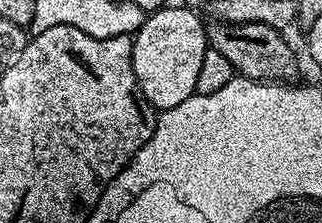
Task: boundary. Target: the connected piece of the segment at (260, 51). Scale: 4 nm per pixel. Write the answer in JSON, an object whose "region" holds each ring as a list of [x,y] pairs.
{"region":[[[214,22],[206,31],[208,46],[220,52],[241,77],[271,84],[290,84],[297,79],[294,78],[298,74],[298,62],[294,59],[294,50],[282,37],[284,37],[283,31],[268,24]]]}

